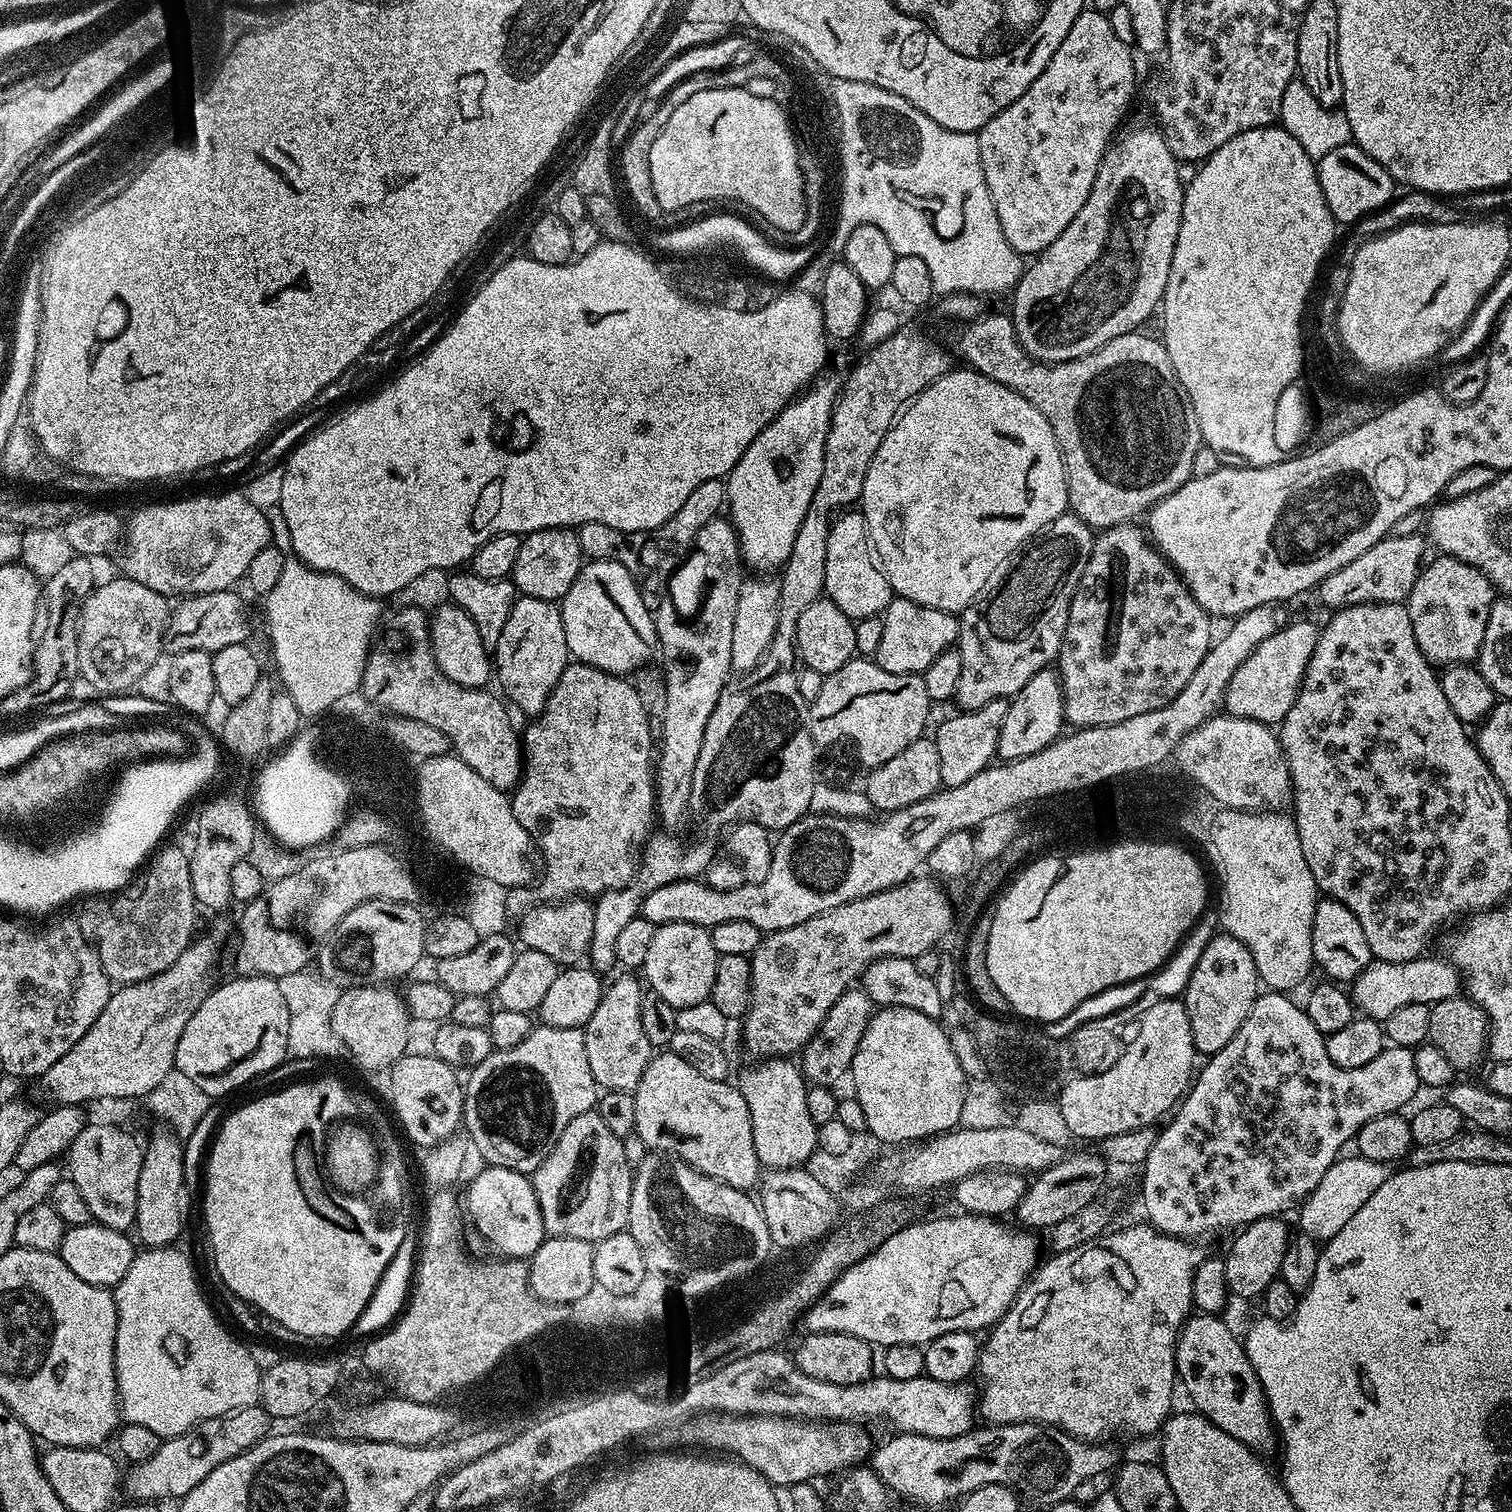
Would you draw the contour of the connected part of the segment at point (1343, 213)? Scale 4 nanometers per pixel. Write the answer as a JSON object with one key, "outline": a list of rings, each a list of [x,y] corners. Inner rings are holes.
{"outline":[[[1355,142],[1346,146],[1338,146],[1338,150],[1330,150],[1320,161],[1316,169],[1318,182],[1322,186],[1322,194],[1326,198],[1326,206],[1330,206],[1330,214],[1337,225],[1355,225],[1369,217],[1373,212],[1388,207],[1394,199],[1394,181],[1391,176],[1370,154],[1366,154]]]}

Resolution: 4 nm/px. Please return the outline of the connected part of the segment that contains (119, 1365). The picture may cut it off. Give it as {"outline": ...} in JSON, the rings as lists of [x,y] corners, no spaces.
{"outline":[[[179,1247],[144,1248],[137,1251],[134,1262],[130,1262],[130,1270],[126,1270],[126,1278],[118,1282],[114,1289],[116,1298],[116,1390],[120,1394],[120,1411],[123,1419],[129,1424],[147,1426],[154,1430],[162,1438],[177,1436],[186,1430],[190,1430],[203,1420],[209,1420],[215,1416],[227,1416],[229,1412],[237,1412],[239,1408],[250,1408],[260,1404],[260,1373],[261,1370],[250,1358],[250,1350],[245,1341],[235,1340],[224,1329],[222,1321],[216,1317],[214,1309],[208,1305],[200,1284],[196,1281],[196,1268],[192,1260],[184,1252],[179,1252]]]}

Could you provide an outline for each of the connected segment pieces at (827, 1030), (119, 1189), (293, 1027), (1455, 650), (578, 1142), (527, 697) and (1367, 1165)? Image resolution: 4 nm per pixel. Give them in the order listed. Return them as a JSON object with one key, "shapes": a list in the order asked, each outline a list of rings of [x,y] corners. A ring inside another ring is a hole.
{"shapes":[[[[860,986],[846,989],[842,998],[838,998],[838,1002],[830,1006],[822,1026],[818,1026],[814,1038],[810,1038],[798,1060],[804,1079],[809,1085],[836,1086],[843,1076],[845,1079],[851,1073],[858,1042],[862,1042],[862,1034],[866,1034],[866,1026],[872,1020],[873,1011],[872,999]]],[[[85,1123],[82,1134],[68,1148],[66,1172],[78,1186],[78,1194],[88,1207],[88,1215],[97,1224],[119,1232],[128,1232],[136,1223],[138,1210],[138,1174],[142,1174],[144,1148],[119,1124]]],[[[304,969],[278,978],[279,990],[286,999],[286,1008],[290,1015],[287,1050],[291,1059],[326,1058],[336,1055],[342,1048],[333,1032],[334,1007],[341,989],[317,973],[311,972],[313,971]]],[[[1445,555],[1436,559],[1440,560],[1421,571],[1406,601],[1414,638],[1422,654],[1437,665],[1475,661],[1480,654],[1486,622],[1494,603],[1493,586],[1479,570],[1466,562]]],[[[599,1111],[578,1114],[578,1118],[574,1118],[574,1122],[566,1126],[566,1130],[562,1130],[554,1150],[550,1150],[550,1154],[530,1176],[538,1198],[538,1206],[542,1210],[545,1233],[548,1236],[582,1238],[595,1242],[610,1238],[610,1234],[625,1231],[630,1214],[633,1175],[634,1168],[626,1162],[621,1137],[615,1136],[606,1127],[606,1122],[602,1122]]],[[[520,596],[510,610],[510,618],[506,618],[506,626],[502,626],[502,635],[494,649],[494,676],[497,681],[500,679],[503,695],[510,704],[512,699],[511,707],[525,712],[528,718],[539,716],[569,662],[559,607],[551,600]]],[[[1358,1154],[1351,1155],[1332,1163],[1330,1170],[1322,1174],[1322,1182],[1318,1182],[1316,1189],[1299,1205],[1298,1213],[1304,1223],[1303,1235],[1311,1236],[1317,1242],[1334,1238],[1334,1234],[1338,1234],[1338,1230],[1342,1230],[1342,1226],[1346,1226],[1362,1206],[1366,1206],[1366,1198],[1370,1198],[1370,1194],[1374,1194],[1374,1190],[1378,1190],[1390,1175],[1389,1165],[1370,1162],[1370,1158]]]]}

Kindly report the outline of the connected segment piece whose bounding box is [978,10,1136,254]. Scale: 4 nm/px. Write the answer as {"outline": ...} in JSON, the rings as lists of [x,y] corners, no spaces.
{"outline":[[[1091,10],[1080,12],[1078,18],[1074,18],[1074,26],[1070,26],[1066,38],[1062,38],[1062,46],[1054,50],[1054,58],[1046,62],[1046,70],[1042,70],[1038,78],[1034,78],[1026,94],[1010,102],[1006,110],[990,118],[990,122],[986,122],[986,126],[980,129],[978,133],[980,157],[982,170],[986,174],[986,186],[990,190],[990,198],[994,198],[994,210],[998,210],[998,222],[1002,222],[1002,234],[1006,234],[1006,242],[1010,242],[1010,246],[1016,252],[1021,254],[1043,252],[1046,246],[1050,246],[1050,242],[1054,242],[1054,238],[1058,238],[1058,234],[1062,234],[1062,230],[1066,230],[1066,226],[1070,226],[1070,222],[1074,222],[1074,214],[1078,214],[1078,210],[1082,210],[1082,202],[1090,198],[1090,186],[1094,186],[1094,178],[1098,174],[1102,158],[1108,152],[1108,145],[1112,143],[1118,131],[1118,125],[1121,123],[1120,115],[1127,110],[1128,103],[1136,92],[1136,64],[1132,61],[1132,52],[1133,49],[1126,42],[1122,42],[1118,34],[1114,34],[1114,26],[1110,26],[1107,15],[1103,11],[1101,13],[1091,12]]]}

